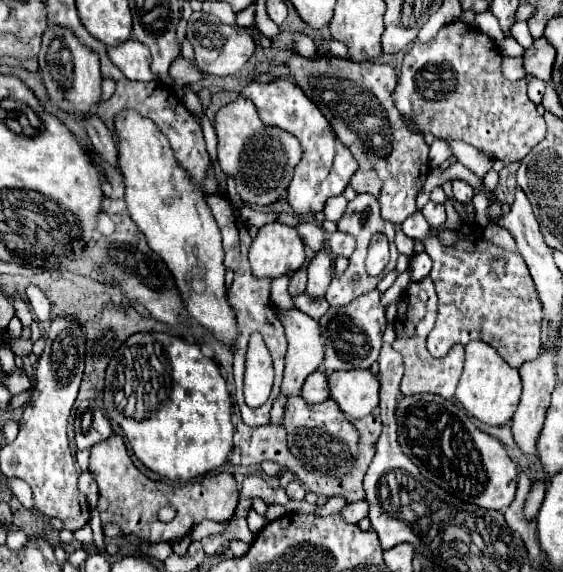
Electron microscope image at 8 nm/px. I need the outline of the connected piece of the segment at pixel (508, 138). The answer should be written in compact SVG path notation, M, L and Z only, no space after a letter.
M460 19L446 23L432 41L416 41L404 55L398 85L392 93L394 105L420 129L422 135L432 133L436 139L464 141L478 151L502 161L504 165L522 161L528 151L540 143L540 139L544 139L546 123L536 113L536 105L528 99L524 81L508 81L500 71L500 61L502 55L488 35Z

